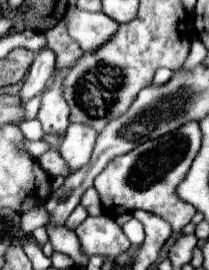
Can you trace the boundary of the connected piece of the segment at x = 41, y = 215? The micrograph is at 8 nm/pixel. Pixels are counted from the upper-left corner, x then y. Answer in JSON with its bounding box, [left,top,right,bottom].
[20,205,50,235]

